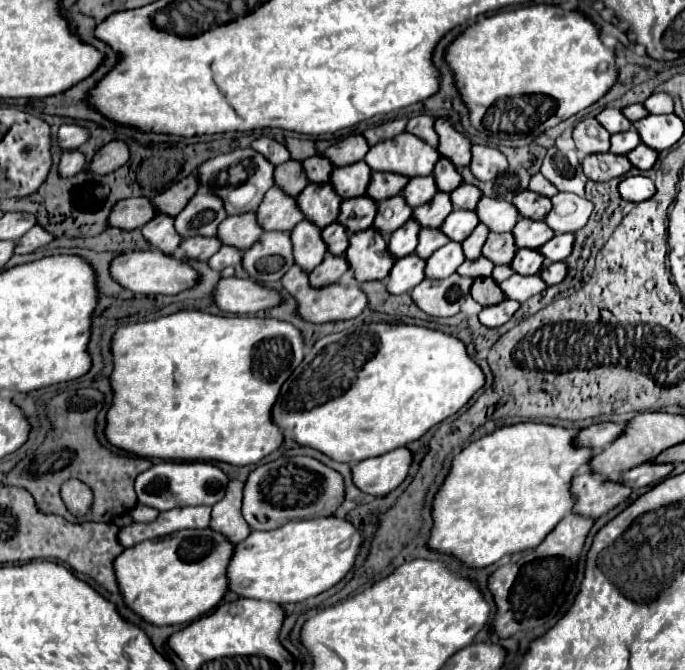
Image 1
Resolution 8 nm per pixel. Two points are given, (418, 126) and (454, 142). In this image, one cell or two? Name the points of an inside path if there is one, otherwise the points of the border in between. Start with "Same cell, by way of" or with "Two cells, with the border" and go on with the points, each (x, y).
Two cells, with the border (435, 119), (433, 128), (438, 136), (437, 147)

